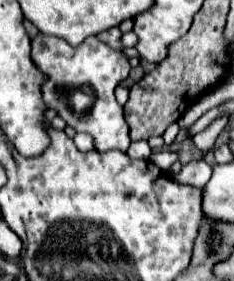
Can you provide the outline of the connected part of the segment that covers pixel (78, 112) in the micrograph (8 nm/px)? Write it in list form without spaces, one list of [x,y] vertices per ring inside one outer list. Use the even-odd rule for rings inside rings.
[[[37,33],[31,39],[31,47],[31,61],[47,75],[47,81],[41,87],[43,103],[49,109],[55,109],[77,133],[89,133],[95,139],[97,151],[127,151],[131,143],[129,127],[123,117],[123,107],[115,101],[115,87],[129,77],[129,59],[97,37],[87,39],[81,47],[71,47],[59,37]]]

